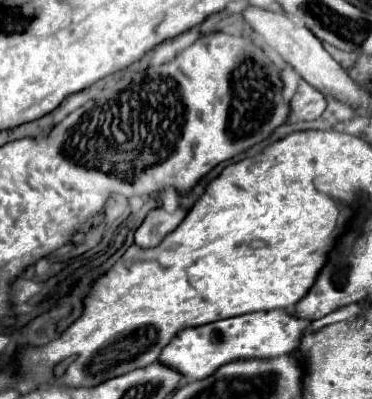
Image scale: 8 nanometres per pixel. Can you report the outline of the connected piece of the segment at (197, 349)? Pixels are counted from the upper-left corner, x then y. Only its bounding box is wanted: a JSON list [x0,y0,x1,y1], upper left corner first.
[160,309,310,379]

